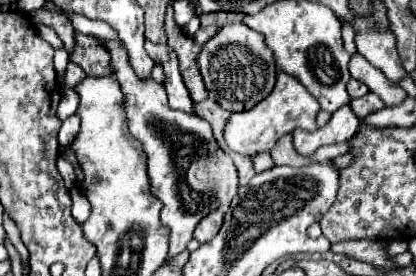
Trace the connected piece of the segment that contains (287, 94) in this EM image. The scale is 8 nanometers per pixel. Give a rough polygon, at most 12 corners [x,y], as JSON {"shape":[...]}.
{"shape":[[278,70],[256,108],[232,114],[224,138],[240,154],[268,152],[296,128],[316,130],[320,106]]}

